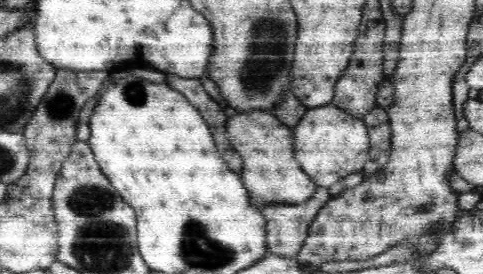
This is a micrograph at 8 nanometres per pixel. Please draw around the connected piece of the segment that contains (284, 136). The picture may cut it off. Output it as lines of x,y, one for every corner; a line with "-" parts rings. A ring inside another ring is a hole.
262,108
239,112
227,119
227,137
234,150
242,157
243,171
240,178
249,190
248,200
252,208
265,210
268,202
303,202
315,193
316,185
302,170
294,154
294,132
283,124
278,116

